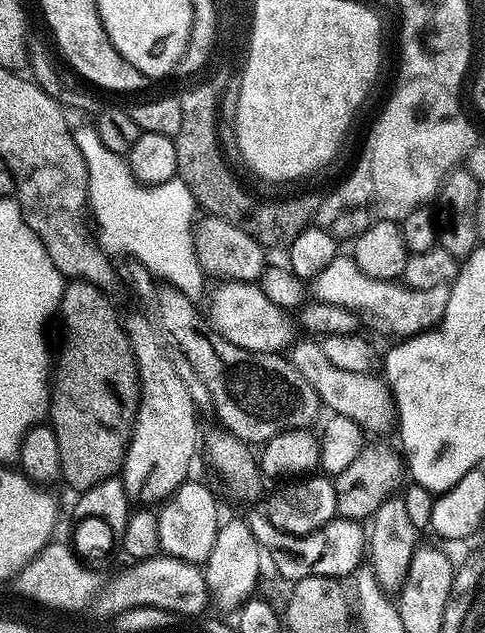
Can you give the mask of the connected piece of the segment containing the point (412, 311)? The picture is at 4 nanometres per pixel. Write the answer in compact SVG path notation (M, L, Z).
M346 253L336 254L335 259L313 279L314 297L320 302L337 304L353 312L364 327L379 334L392 334L392 339L402 340L425 330L433 330L449 308L450 285L437 288L413 288L402 280L390 282L370 278L357 266L355 259Z

